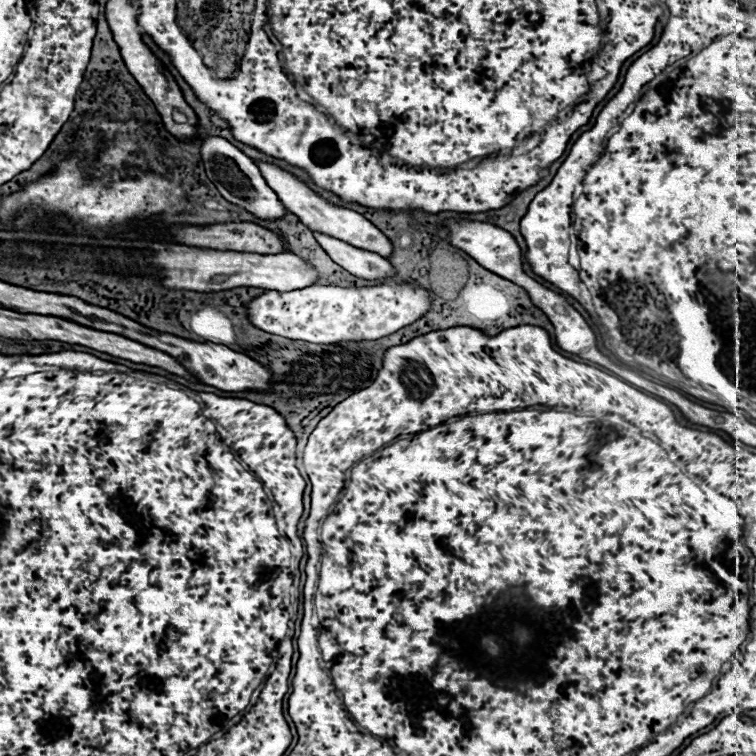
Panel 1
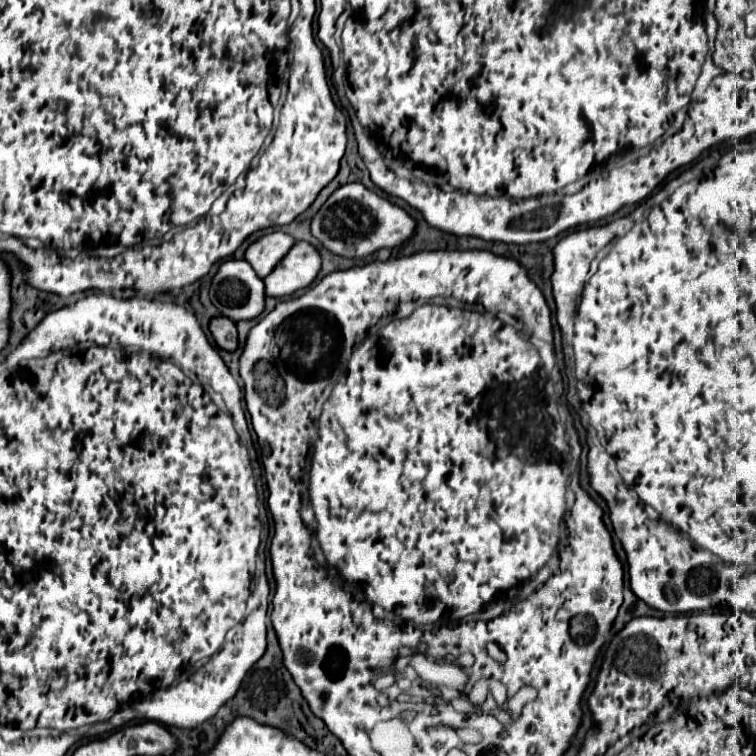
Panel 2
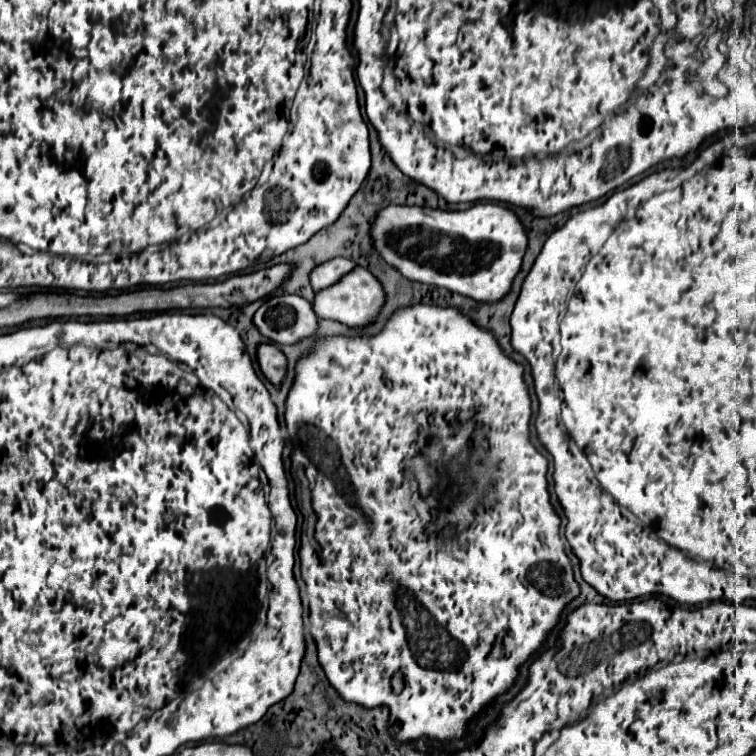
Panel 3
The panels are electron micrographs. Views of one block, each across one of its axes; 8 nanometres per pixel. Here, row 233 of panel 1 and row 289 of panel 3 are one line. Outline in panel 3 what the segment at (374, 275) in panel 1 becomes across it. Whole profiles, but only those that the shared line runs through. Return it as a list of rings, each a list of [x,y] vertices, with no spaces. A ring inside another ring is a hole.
[[[336,258],[336,260],[326,260],[324,264],[318,264],[310,272],[310,284],[314,290],[322,290],[338,282],[346,272],[350,272],[356,264],[348,258]]]

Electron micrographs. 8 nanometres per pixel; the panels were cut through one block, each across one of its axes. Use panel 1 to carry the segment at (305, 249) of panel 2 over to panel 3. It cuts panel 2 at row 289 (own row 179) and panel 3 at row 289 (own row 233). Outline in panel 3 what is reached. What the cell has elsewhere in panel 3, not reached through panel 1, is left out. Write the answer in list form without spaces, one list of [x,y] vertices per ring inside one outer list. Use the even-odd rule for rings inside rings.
[[[356,266],[356,272],[344,276],[340,284],[334,284],[334,288],[324,288],[324,292],[314,292],[312,308],[318,318],[332,318],[346,326],[356,328],[372,322],[378,316],[382,304],[384,304],[384,290],[380,282],[366,268]]]

